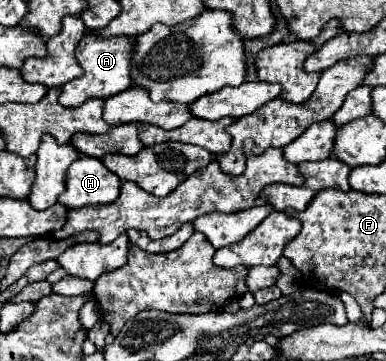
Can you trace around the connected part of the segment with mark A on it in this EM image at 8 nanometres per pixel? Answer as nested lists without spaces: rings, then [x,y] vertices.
[[[89,32],[81,38],[77,46],[77,62],[83,68],[83,76],[71,80],[63,86],[59,102],[67,108],[83,104],[87,98],[111,98],[131,86],[131,42],[135,38],[99,38],[99,34]]]

